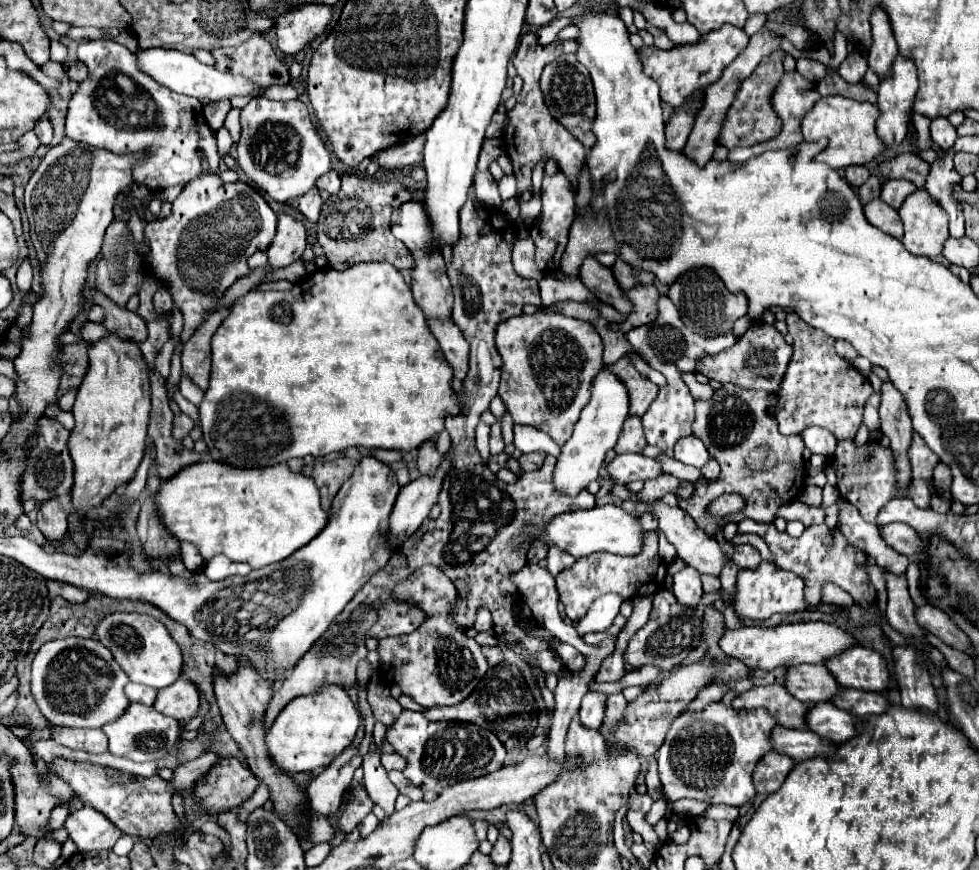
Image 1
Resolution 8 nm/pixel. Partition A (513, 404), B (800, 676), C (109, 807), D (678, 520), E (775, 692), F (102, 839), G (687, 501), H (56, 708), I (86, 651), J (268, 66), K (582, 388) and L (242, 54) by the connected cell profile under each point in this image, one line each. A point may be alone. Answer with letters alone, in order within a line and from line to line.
A K
B
C
D
E
F
G
H I
J L

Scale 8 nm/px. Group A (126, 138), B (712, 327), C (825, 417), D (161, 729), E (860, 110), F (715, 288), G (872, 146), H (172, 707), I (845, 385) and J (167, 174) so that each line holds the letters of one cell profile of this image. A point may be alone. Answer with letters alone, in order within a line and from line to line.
A J
B F
C I
D
E G
H

